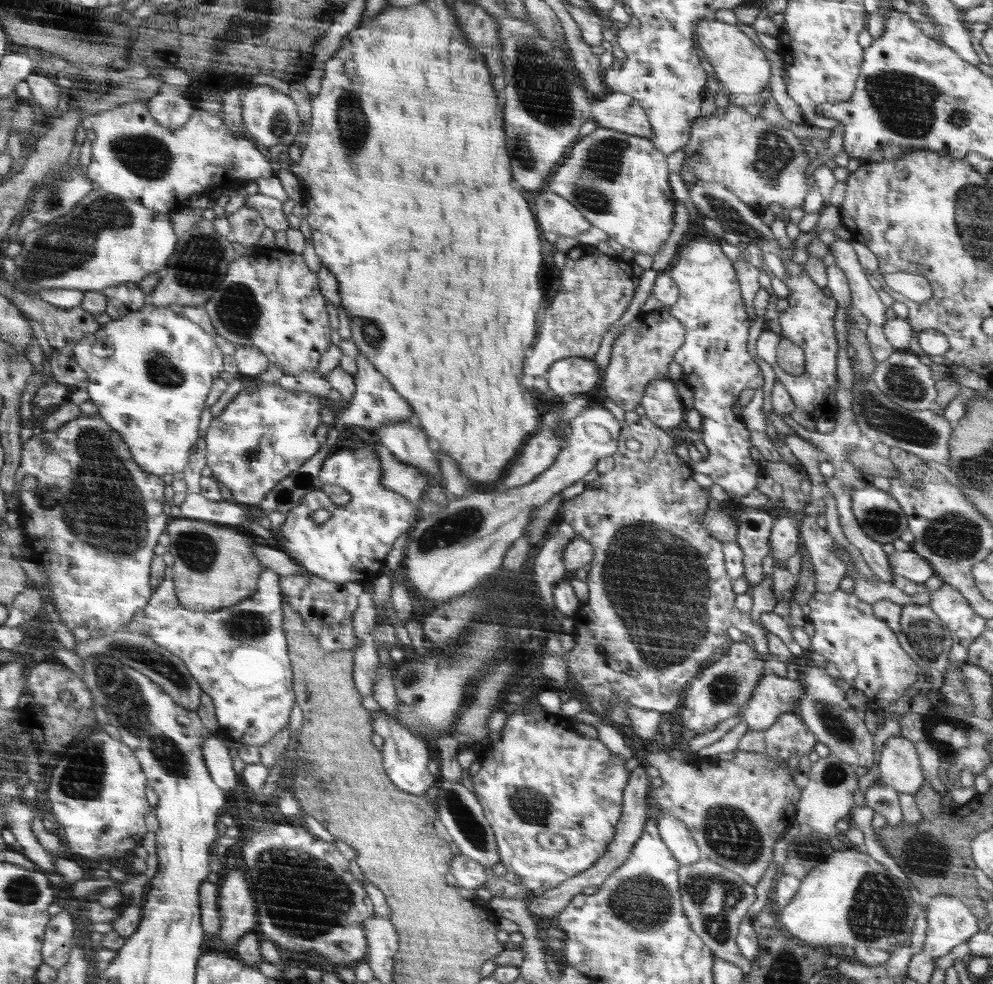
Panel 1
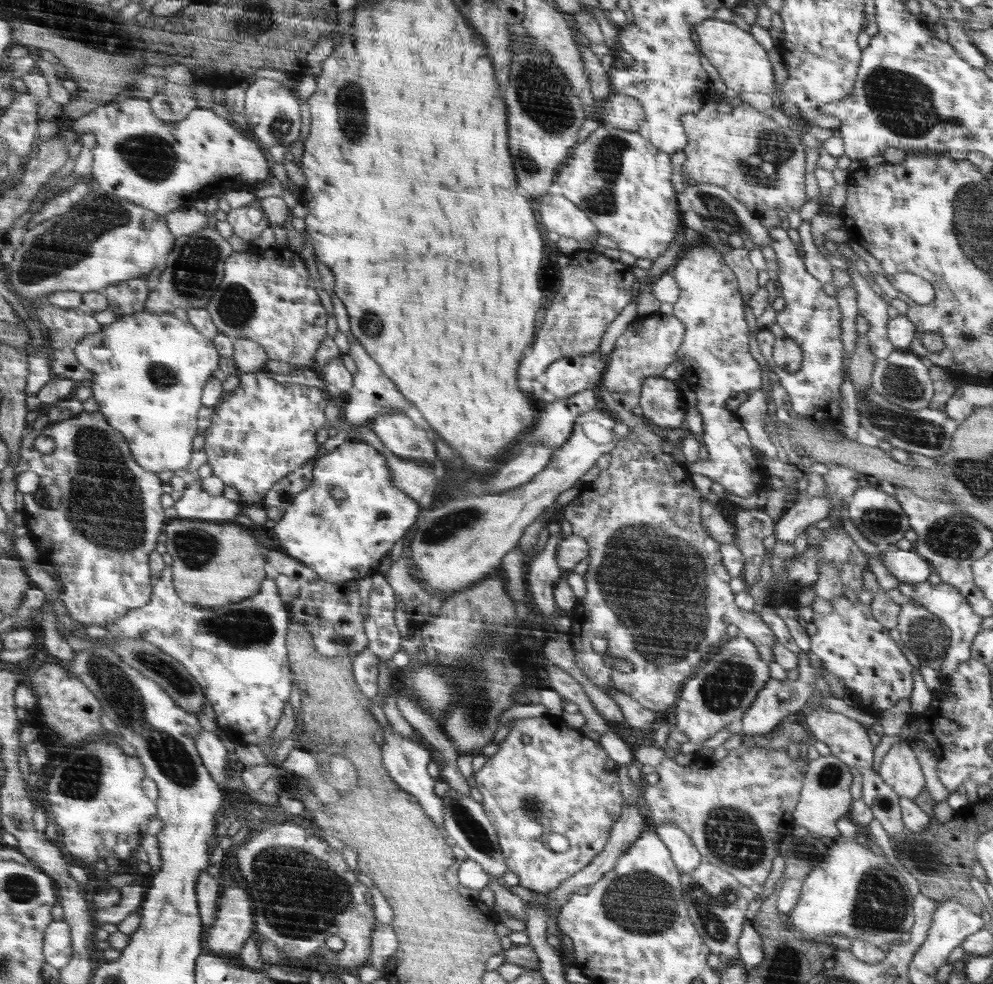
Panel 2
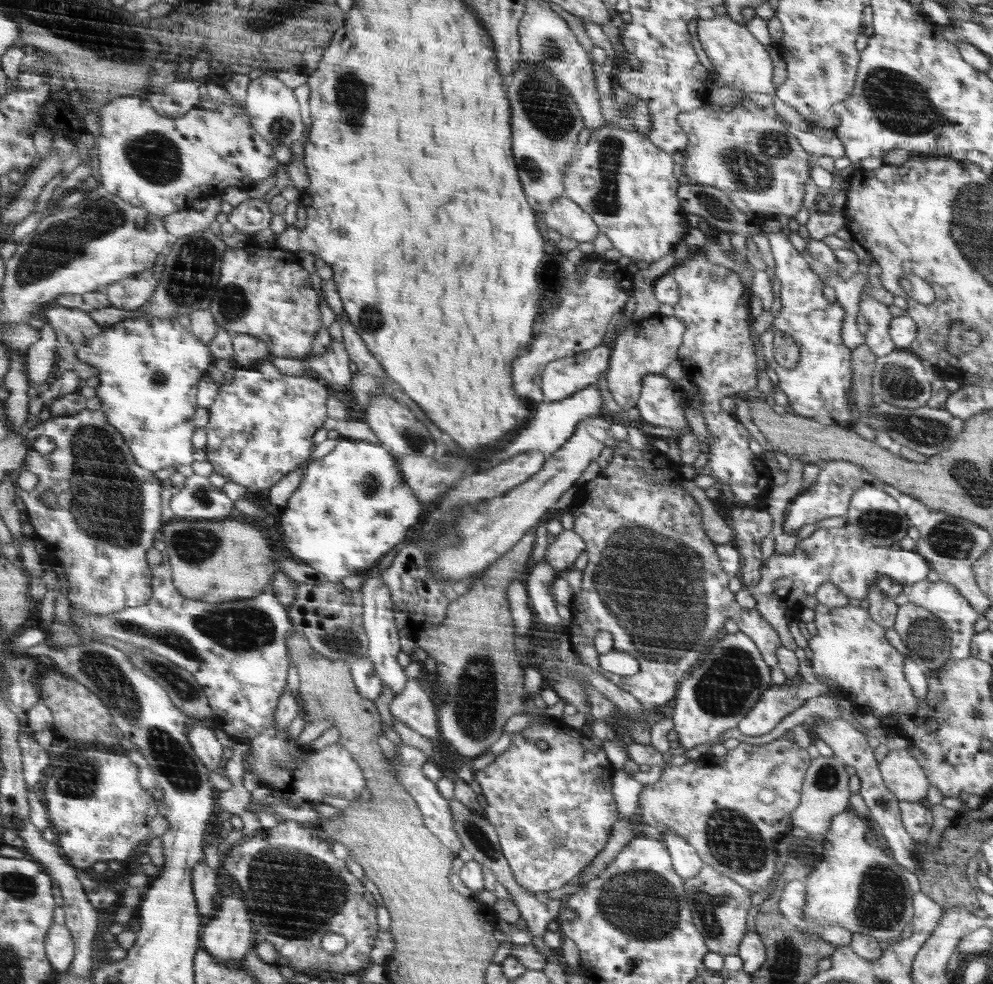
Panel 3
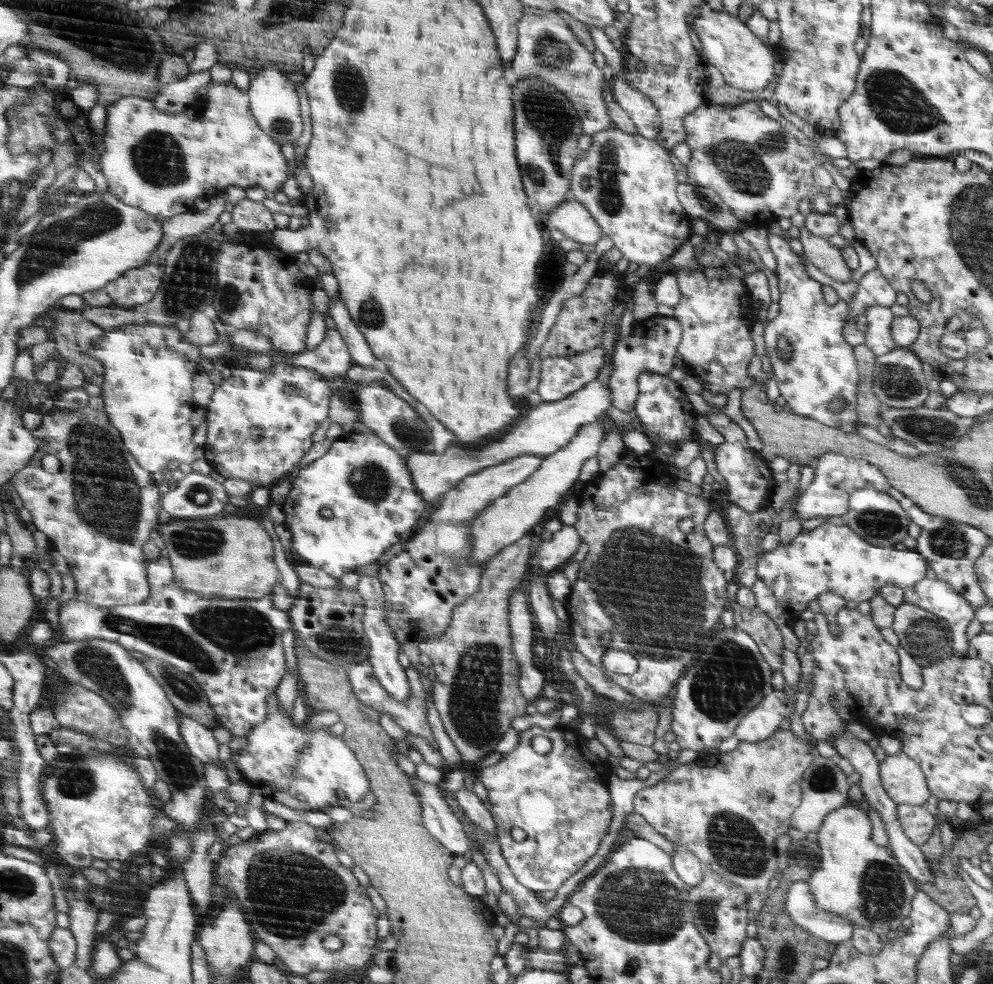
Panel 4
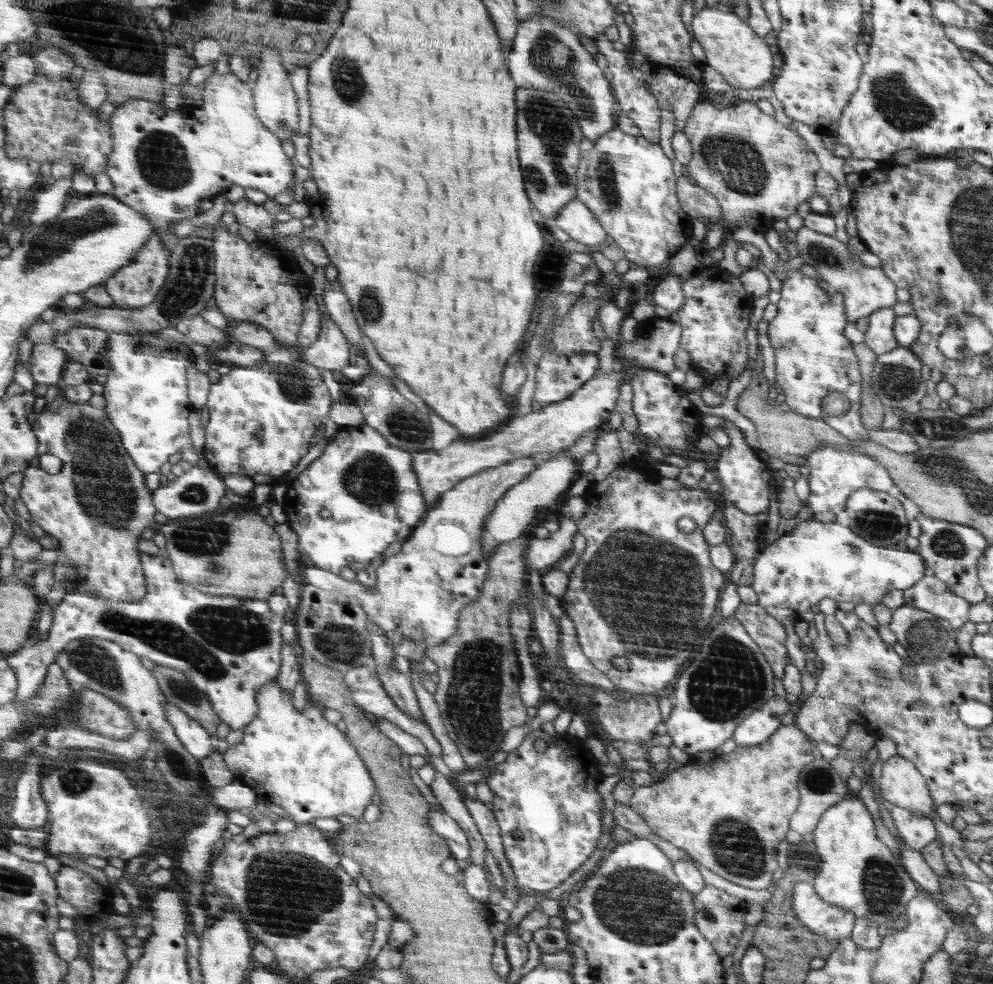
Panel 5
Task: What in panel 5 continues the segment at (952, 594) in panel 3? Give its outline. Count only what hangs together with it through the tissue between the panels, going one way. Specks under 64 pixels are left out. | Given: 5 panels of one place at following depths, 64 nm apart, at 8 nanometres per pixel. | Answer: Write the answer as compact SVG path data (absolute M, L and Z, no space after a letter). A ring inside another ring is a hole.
M924 575L922 581L917 582L911 589L902 592L905 605L912 606L918 610L923 610L936 616L945 618L951 623L951 627L957 632L969 621L969 613L972 606L966 599L960 598L948 588L947 583L942 582L939 578Z

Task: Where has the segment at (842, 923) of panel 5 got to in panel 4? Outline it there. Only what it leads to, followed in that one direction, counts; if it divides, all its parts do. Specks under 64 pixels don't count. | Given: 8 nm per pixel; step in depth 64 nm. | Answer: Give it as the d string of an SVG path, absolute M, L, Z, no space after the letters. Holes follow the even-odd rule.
M807 881L793 882L785 894L785 916L802 929L827 942L840 944L851 941L852 923L833 912L819 910Z

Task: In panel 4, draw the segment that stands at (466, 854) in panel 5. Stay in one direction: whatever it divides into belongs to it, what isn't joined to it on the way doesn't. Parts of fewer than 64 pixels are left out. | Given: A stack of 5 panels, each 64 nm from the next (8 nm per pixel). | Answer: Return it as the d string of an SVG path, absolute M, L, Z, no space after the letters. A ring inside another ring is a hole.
M410 777L412 788L423 807L423 822L430 833L448 850L463 855L470 848L468 836L452 812L437 784L427 783L419 777Z

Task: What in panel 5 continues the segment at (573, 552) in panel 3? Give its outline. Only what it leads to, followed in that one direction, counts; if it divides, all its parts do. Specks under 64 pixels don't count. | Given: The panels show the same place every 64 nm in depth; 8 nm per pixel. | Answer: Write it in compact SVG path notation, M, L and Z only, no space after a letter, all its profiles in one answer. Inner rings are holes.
M566 518L560 522L560 529L546 539L530 537L526 550L528 564L543 572L559 565L574 548L573 538L577 533L576 521Z

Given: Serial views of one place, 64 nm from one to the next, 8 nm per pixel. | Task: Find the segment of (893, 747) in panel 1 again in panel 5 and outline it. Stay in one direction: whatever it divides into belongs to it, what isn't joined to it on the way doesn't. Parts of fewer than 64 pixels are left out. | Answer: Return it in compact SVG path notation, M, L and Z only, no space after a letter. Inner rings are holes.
M900 755L884 761L878 780L880 794L890 805L906 807L934 818L926 779L917 766Z

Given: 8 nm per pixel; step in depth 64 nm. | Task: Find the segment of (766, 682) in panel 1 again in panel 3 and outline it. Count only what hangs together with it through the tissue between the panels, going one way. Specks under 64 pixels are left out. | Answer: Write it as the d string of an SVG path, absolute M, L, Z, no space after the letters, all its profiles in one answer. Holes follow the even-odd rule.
M798 647L795 651L799 662L799 671L797 674L800 676L797 681L785 682L782 685L771 685L763 692L762 698L755 704L754 708L748 712L747 716L740 721L737 726L738 730L743 735L750 737L758 737L768 734L774 727L794 710L798 710L805 704L806 700L814 696L824 695L828 687L826 683L818 681L813 668L811 667L811 658L809 652Z

